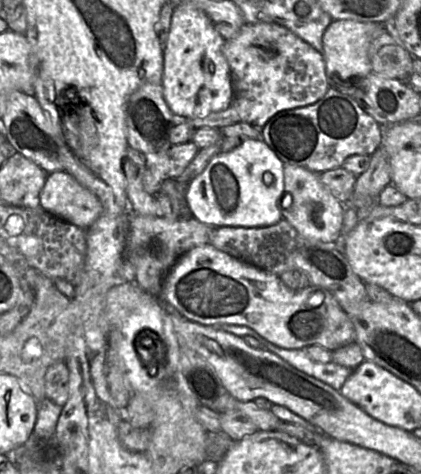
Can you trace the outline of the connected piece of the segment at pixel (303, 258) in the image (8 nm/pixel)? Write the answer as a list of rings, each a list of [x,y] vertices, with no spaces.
[[[284,219],[266,227],[216,227],[209,242],[241,261],[277,276],[289,270],[304,272],[311,285],[328,290],[348,315],[359,312],[370,300],[365,283],[354,273],[345,255],[336,249],[334,243],[308,240]]]

